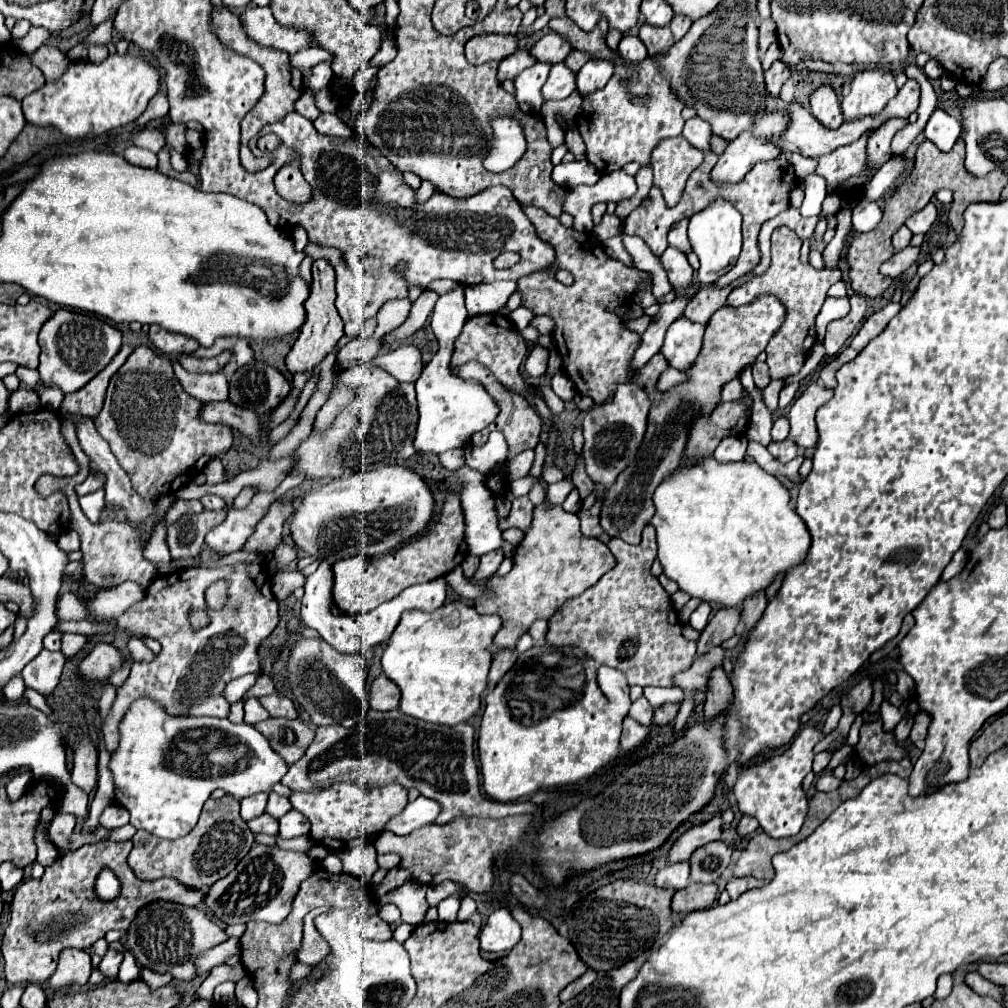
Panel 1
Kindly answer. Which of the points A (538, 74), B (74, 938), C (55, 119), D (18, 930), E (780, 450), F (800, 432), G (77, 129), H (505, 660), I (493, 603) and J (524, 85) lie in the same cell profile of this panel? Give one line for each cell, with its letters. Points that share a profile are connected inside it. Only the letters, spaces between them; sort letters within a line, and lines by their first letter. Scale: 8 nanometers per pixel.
A J
B D
C G
E
F
H
I

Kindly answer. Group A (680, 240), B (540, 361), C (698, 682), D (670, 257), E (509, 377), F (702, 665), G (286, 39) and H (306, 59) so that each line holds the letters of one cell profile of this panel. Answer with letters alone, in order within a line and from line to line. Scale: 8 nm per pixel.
A
B
C F
D
E
G
H

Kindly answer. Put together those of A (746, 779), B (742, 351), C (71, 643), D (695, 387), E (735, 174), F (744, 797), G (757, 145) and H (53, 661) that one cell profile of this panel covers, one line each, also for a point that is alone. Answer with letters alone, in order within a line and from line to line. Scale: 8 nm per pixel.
A F
B D
C
E G
H

